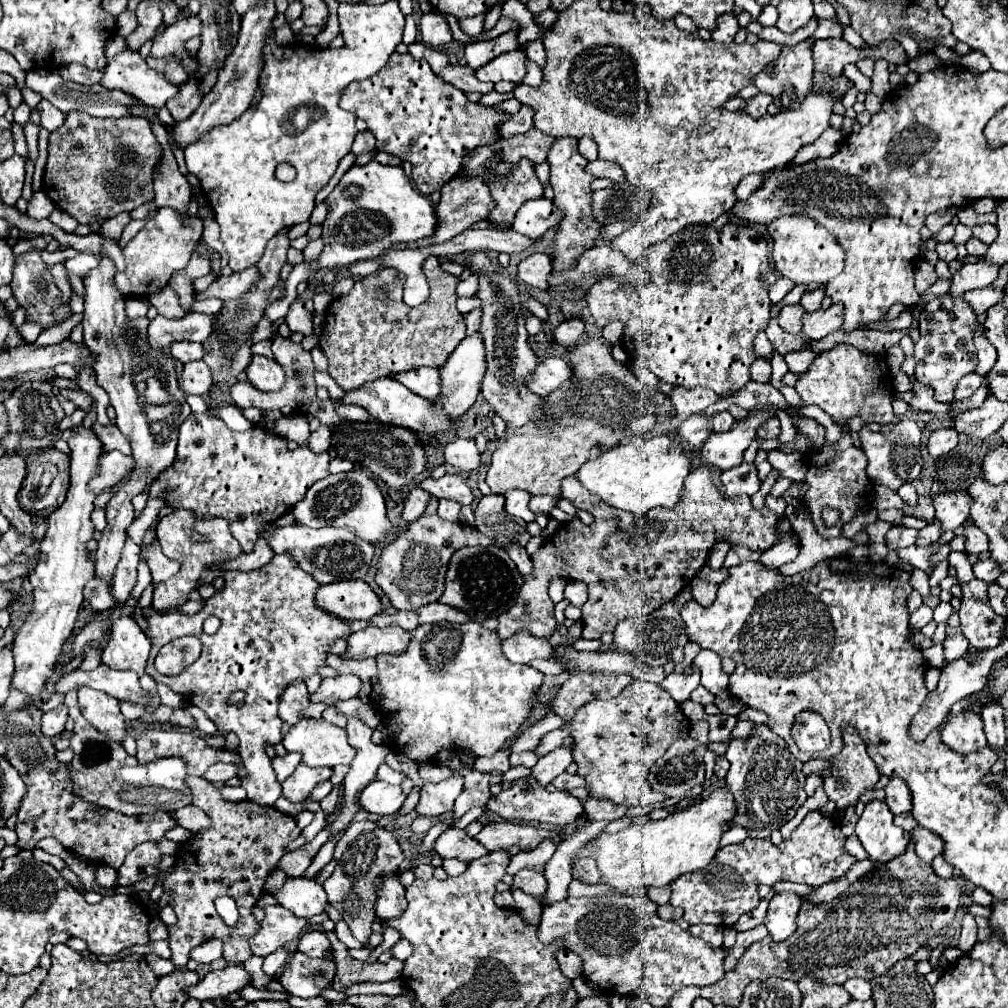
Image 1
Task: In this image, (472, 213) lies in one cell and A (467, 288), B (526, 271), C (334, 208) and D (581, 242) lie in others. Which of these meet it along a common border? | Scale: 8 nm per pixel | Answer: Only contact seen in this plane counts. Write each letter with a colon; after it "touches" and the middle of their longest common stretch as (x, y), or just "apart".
A: apart
B: apart
C: touches (426, 236)
D: touches (549, 150)

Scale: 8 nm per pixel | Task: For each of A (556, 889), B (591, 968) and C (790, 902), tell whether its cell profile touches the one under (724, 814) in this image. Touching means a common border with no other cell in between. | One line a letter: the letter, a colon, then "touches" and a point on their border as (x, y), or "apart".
A: touches (583, 845)
B: touches (616, 895)
C: apart

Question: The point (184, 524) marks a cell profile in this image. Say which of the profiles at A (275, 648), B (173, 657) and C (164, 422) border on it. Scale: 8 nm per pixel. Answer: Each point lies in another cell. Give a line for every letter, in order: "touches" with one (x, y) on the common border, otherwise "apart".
A: touches (166, 610)
B: apart
C: apart

